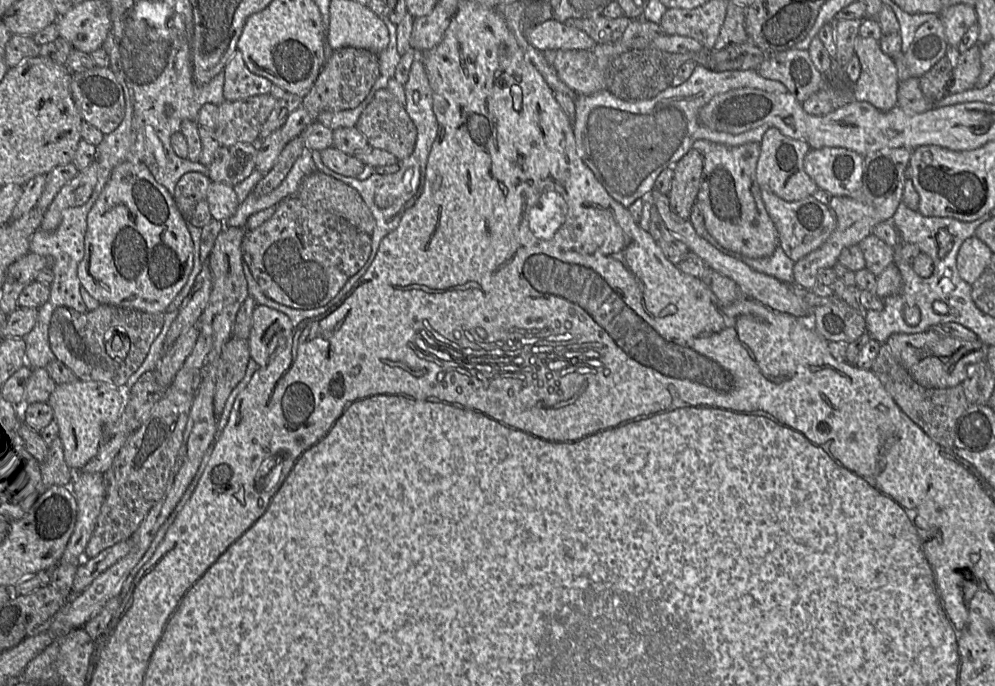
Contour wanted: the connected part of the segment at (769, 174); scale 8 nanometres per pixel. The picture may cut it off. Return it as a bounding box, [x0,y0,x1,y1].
[756,127,818,202]

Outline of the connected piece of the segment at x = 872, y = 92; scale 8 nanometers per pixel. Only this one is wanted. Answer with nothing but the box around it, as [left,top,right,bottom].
[853,35,899,111]

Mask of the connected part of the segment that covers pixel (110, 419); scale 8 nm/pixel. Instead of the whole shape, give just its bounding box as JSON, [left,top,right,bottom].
[48,379,125,473]

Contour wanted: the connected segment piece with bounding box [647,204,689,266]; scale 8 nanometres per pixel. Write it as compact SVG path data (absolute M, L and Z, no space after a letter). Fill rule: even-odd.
M653 204L651 208L649 230L647 232L653 237L655 243L661 248L666 258L676 266L689 252L689 248L686 244L671 234L666 228L661 216Z

